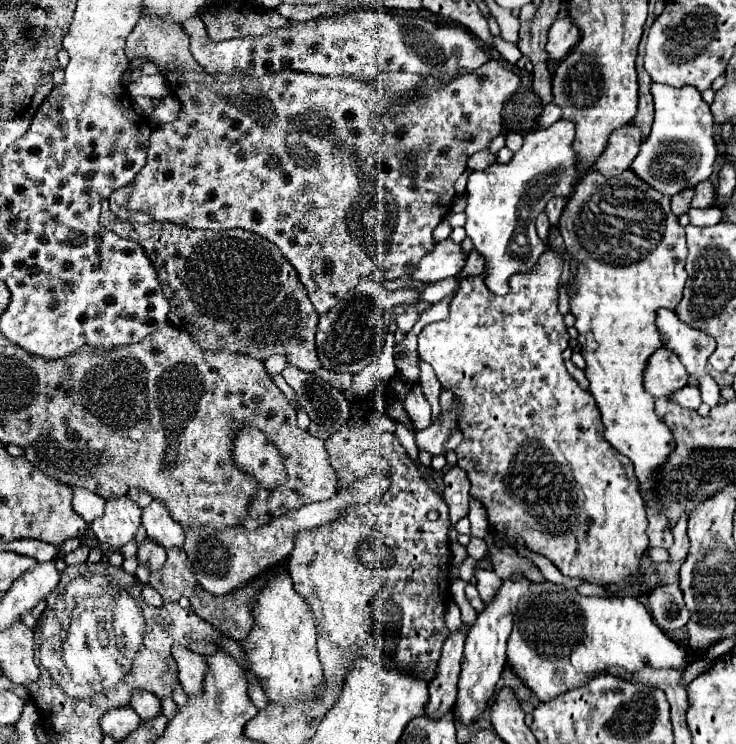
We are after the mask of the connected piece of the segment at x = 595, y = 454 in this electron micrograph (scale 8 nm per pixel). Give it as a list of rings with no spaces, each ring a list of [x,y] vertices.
[[[546,240],[546,250],[540,256],[540,260],[536,262],[536,266],[532,268],[532,272],[522,274],[518,272],[516,276],[512,276],[508,280],[510,292],[504,296],[498,296],[494,292],[488,290],[484,278],[486,274],[478,274],[478,276],[468,276],[462,278],[458,284],[458,290],[454,294],[454,298],[450,300],[450,316],[442,322],[434,322],[428,324],[420,336],[418,336],[418,354],[422,360],[426,360],[434,372],[436,378],[440,380],[442,388],[450,388],[464,404],[462,408],[462,416],[460,416],[460,430],[464,434],[462,444],[456,448],[458,454],[458,466],[464,468],[468,472],[470,478],[470,494],[474,498],[478,498],[486,512],[488,512],[488,520],[490,520],[490,528],[508,544],[514,546],[514,538],[522,536],[526,546],[534,552],[544,554],[548,560],[554,562],[554,566],[568,578],[580,578],[584,582],[596,584],[596,586],[618,586],[624,584],[626,580],[636,580],[640,578],[642,570],[640,570],[640,560],[646,556],[648,550],[648,536],[646,536],[646,526],[648,526],[648,518],[646,518],[646,506],[644,500],[638,492],[638,478],[634,474],[634,466],[632,462],[622,456],[612,444],[608,444],[608,440],[604,438],[604,424],[602,424],[602,416],[600,410],[592,398],[590,392],[582,390],[576,380],[572,380],[572,376],[568,376],[564,360],[562,360],[562,352],[568,348],[568,328],[564,324],[564,316],[558,312],[556,302],[558,302],[558,284],[560,284],[560,274],[562,274],[562,256],[550,246],[550,242]]]

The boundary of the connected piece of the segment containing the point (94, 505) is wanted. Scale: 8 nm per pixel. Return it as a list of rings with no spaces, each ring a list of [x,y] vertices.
[[[74,488],[72,508],[90,524],[94,518],[102,516],[102,512],[104,512],[104,498],[100,498],[98,494],[94,494],[90,490]]]

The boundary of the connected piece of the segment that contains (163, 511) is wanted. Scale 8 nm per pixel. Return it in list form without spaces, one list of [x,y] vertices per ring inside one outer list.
[[[156,498],[142,510],[142,526],[146,528],[146,534],[164,548],[182,546],[184,542],[184,528],[172,520],[168,508]]]

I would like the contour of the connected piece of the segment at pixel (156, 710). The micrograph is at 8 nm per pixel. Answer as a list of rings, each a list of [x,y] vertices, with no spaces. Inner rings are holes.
[[[134,690],[132,698],[130,698],[130,708],[142,718],[142,720],[150,720],[152,716],[160,714],[160,700],[146,692],[146,690]]]

